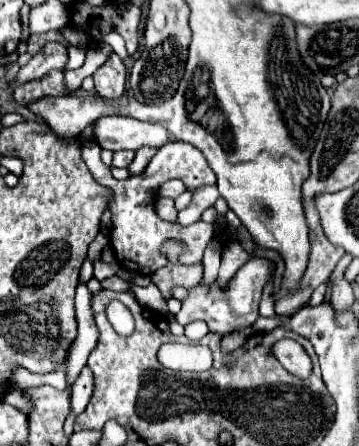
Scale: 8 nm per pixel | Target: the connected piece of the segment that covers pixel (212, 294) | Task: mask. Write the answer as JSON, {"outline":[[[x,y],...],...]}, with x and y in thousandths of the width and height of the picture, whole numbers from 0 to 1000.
{"outline":[[[708,576],[708,581],[691,581],[663,603],[663,612],[635,630],[624,648],[607,635],[591,635],[591,639],[552,635],[546,643],[524,648],[524,666],[507,675],[507,693],[485,706],[490,722],[515,733],[546,715],[568,715],[585,742],[613,751],[702,729],[719,715],[719,679],[724,679],[735,635],[752,621],[752,608],[758,608],[752,585]]]}

